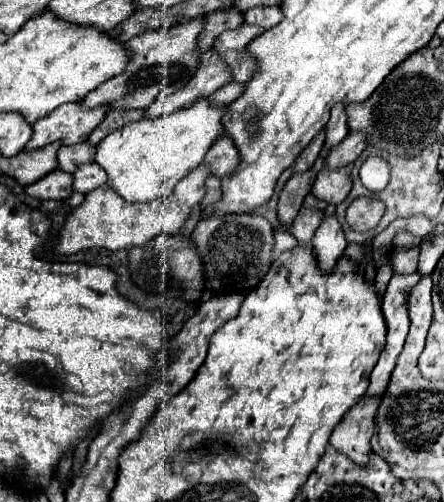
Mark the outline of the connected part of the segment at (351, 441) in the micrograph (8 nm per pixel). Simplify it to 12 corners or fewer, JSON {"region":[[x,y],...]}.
{"region":[[362,398],[330,436],[358,466],[372,454],[380,398]]}

